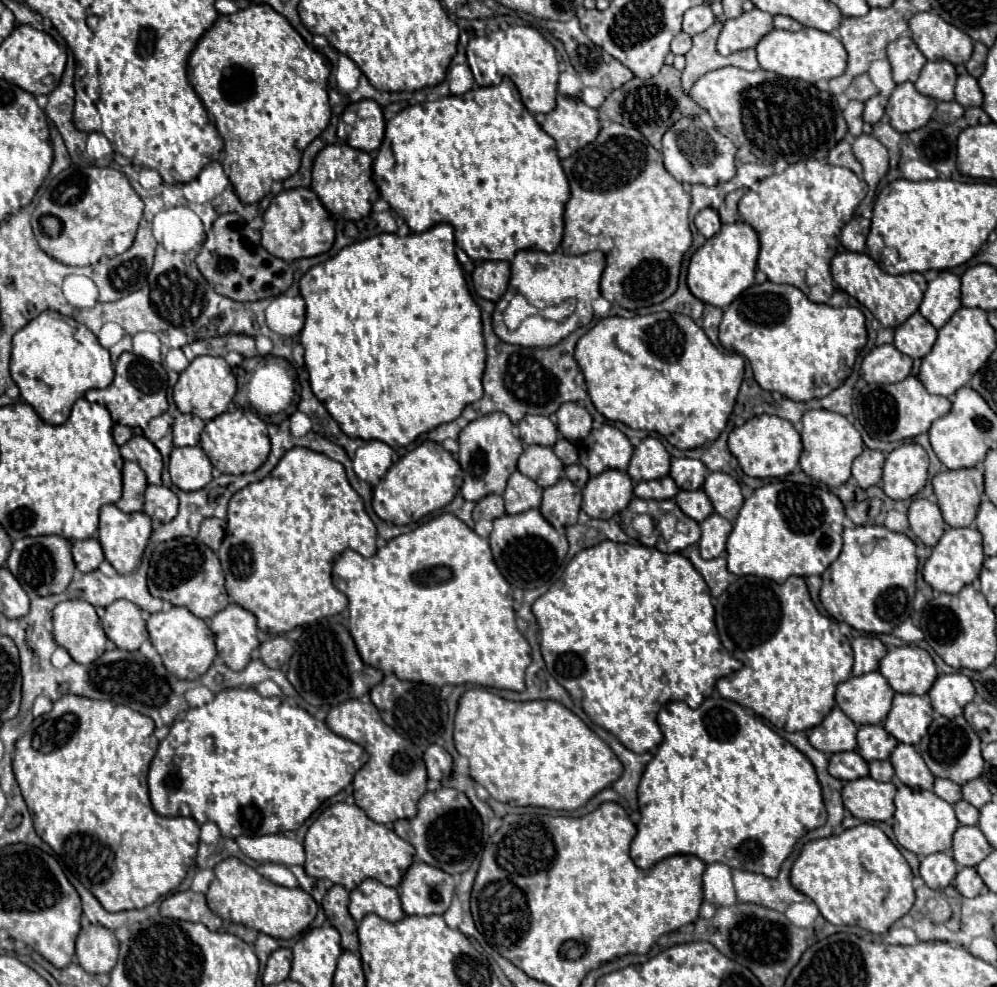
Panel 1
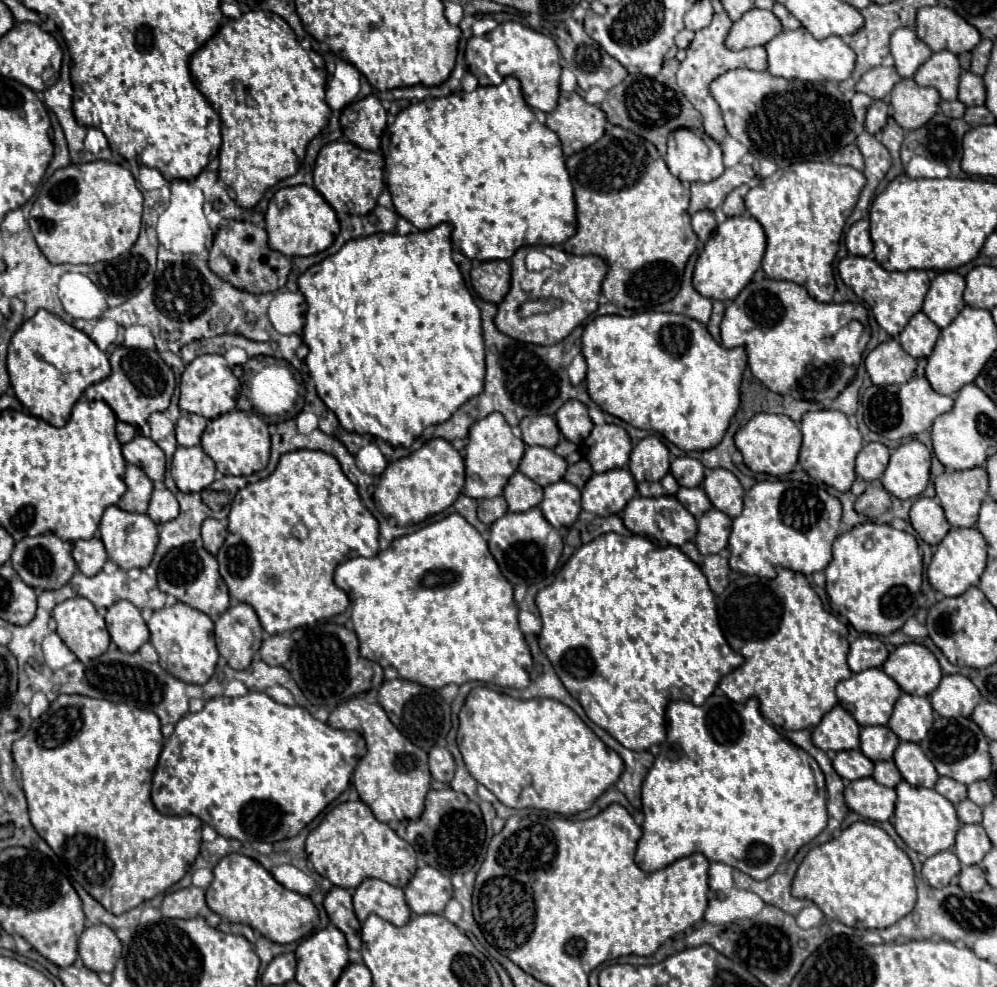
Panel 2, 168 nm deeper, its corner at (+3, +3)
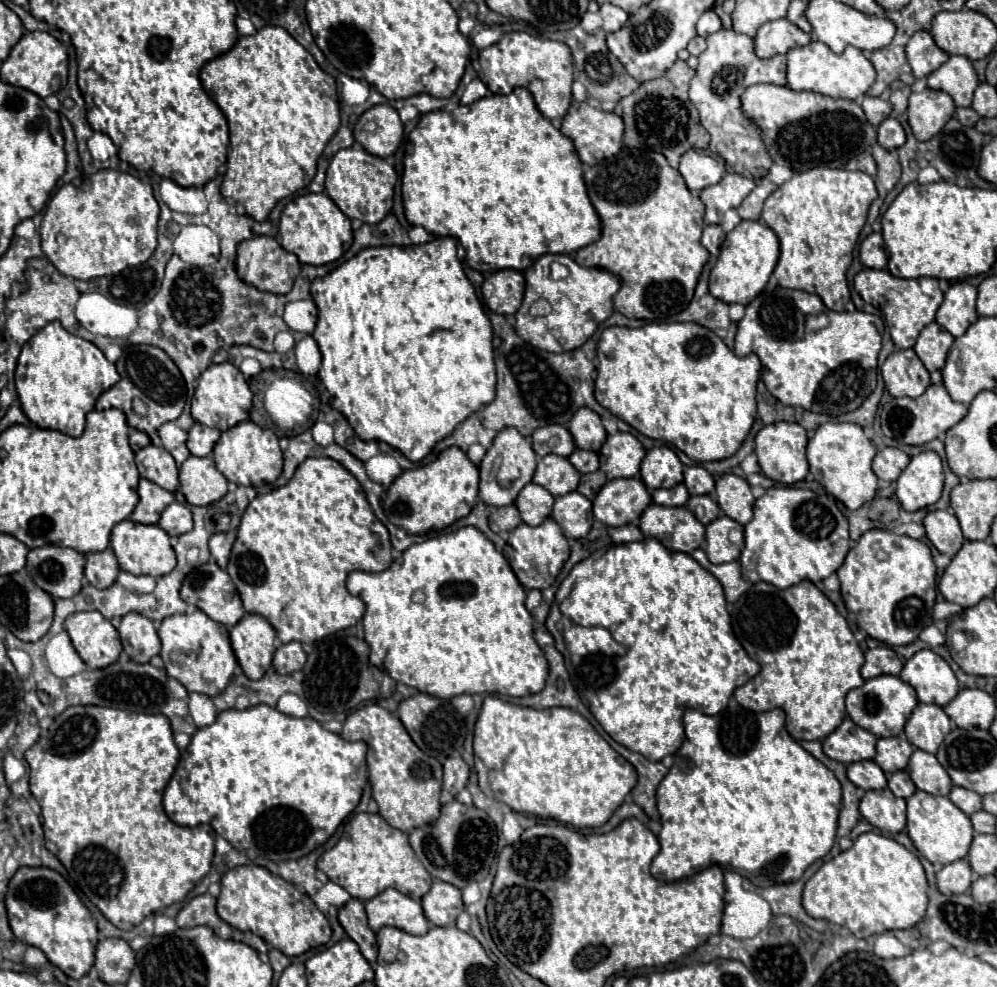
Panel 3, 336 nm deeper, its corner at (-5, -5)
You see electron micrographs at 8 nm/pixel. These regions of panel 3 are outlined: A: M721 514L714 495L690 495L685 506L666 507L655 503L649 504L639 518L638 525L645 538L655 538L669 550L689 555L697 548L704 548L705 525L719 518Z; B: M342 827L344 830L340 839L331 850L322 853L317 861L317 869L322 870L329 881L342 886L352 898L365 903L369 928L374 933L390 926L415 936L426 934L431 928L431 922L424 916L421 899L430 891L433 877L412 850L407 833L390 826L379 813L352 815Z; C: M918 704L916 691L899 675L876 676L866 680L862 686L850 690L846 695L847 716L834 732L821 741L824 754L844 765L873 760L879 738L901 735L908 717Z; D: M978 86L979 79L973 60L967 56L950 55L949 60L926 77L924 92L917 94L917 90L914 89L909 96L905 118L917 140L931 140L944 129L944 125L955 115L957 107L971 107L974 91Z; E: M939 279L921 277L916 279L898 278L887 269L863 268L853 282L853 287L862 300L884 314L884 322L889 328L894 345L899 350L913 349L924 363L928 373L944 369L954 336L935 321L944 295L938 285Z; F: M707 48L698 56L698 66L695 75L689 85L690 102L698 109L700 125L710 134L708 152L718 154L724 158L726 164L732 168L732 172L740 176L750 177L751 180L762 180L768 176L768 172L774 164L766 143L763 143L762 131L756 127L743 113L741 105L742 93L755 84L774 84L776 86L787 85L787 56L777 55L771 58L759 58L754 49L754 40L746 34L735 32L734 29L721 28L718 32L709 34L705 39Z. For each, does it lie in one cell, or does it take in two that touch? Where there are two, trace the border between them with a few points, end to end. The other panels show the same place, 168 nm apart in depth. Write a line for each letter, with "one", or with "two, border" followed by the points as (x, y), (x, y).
A: two, border (684, 506), (700, 522), (705, 524)
B: two, border (420, 901), (393, 887), (388, 887), (365, 903)
C: two, border (847, 716), (861, 727), (872, 731), (879, 737)
D: two, border (925, 86), (945, 91), (957, 106)
E: two, border (934, 321), (928, 323), (919, 332), (913, 348)
F: one

